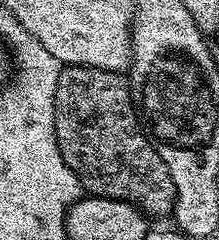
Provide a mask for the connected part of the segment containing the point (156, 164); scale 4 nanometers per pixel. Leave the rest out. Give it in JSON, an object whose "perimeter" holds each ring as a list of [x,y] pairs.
{"perimeter":[[[91,66],[62,67],[57,89],[57,130],[63,162],[79,178],[90,197],[105,197],[133,204],[146,217],[168,217],[173,210],[175,182],[153,149],[133,103],[124,75]]]}

